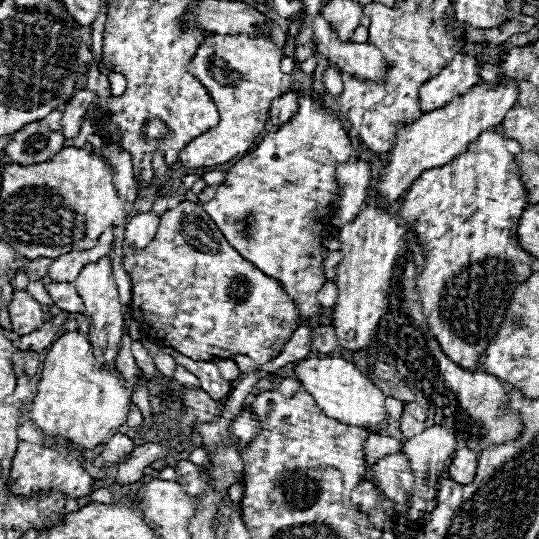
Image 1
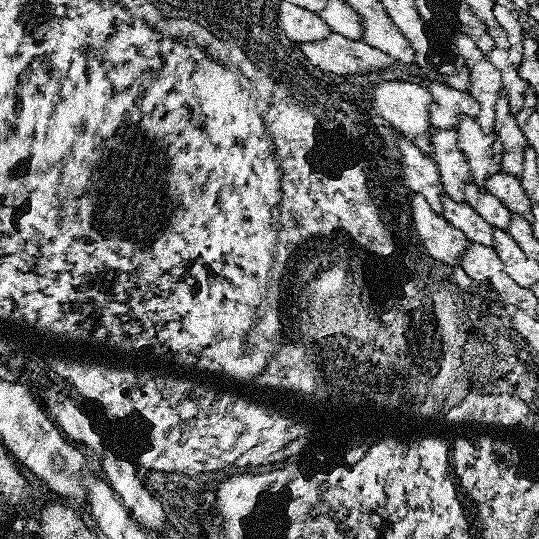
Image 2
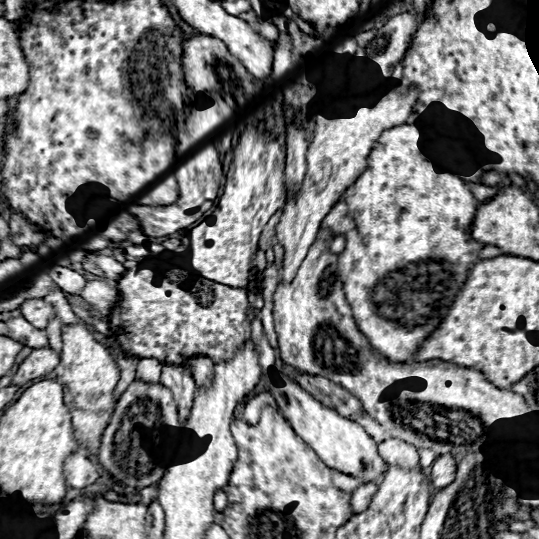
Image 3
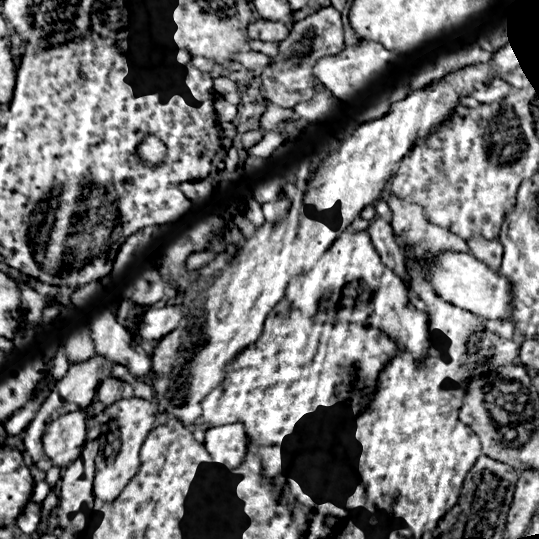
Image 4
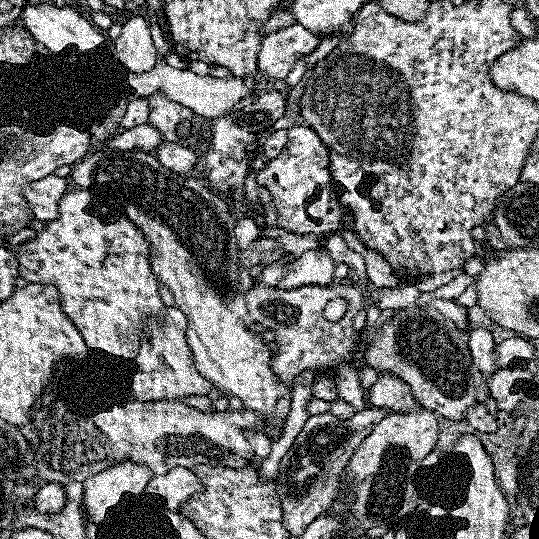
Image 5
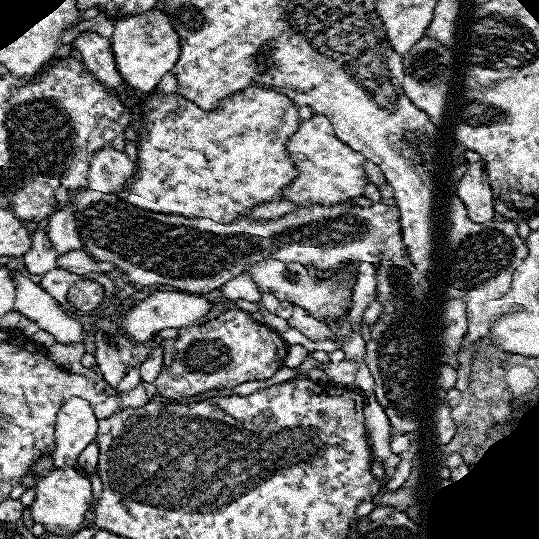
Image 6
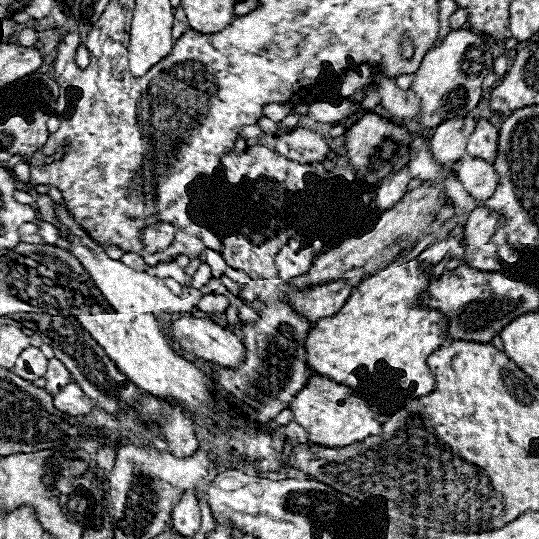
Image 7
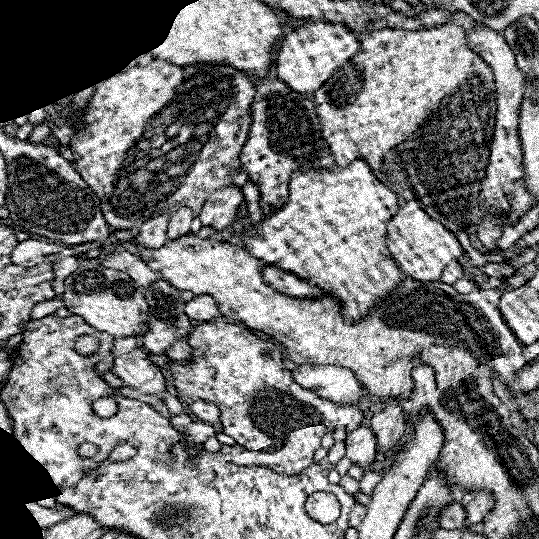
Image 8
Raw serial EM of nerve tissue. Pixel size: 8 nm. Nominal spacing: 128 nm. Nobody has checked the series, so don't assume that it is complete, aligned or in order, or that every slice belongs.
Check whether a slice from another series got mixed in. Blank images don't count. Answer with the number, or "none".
2

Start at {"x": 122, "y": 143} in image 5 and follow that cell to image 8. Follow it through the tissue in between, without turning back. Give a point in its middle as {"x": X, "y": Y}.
{"x": 181, "y": 222}

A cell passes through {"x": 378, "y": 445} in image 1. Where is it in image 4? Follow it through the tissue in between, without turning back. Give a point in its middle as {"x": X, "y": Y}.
{"x": 411, "y": 452}

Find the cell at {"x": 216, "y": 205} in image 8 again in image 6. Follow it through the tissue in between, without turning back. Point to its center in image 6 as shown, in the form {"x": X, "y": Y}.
{"x": 111, "y": 168}

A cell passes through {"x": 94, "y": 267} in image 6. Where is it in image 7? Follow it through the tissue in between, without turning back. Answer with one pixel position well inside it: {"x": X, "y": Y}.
{"x": 449, "y": 139}

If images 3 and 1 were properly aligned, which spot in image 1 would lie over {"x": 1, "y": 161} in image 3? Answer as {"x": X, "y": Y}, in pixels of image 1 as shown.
{"x": 67, "y": 73}

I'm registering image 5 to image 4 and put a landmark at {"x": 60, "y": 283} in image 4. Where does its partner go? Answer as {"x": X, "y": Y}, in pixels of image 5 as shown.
{"x": 317, "y": 75}

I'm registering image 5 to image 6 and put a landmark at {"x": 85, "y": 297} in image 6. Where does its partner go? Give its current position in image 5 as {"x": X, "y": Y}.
{"x": 185, "y": 127}

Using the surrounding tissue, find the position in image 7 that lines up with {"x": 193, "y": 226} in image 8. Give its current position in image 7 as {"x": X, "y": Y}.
{"x": 476, "y": 201}

